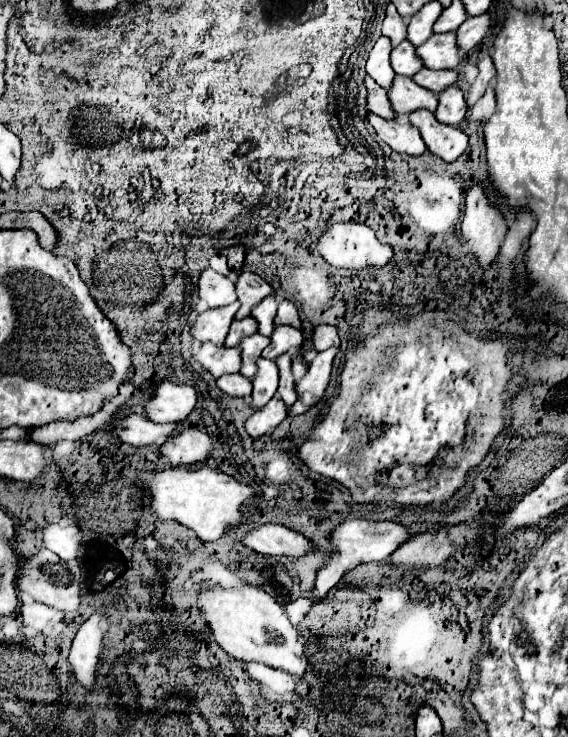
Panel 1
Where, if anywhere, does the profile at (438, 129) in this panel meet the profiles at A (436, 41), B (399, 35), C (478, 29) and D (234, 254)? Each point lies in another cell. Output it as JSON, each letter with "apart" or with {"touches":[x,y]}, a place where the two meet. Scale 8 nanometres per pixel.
{"A":"apart","B":"apart","C":"apart","D":"apart"}

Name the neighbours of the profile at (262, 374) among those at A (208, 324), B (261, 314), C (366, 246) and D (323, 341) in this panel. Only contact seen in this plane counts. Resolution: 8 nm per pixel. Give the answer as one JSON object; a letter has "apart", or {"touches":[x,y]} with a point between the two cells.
{"A":"apart","B":"apart","C":"apart","D":"apart"}

